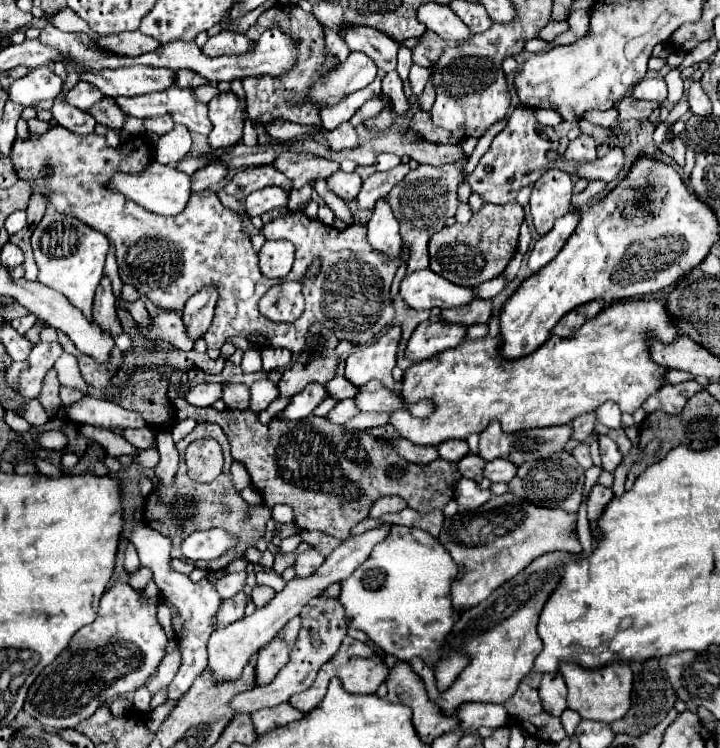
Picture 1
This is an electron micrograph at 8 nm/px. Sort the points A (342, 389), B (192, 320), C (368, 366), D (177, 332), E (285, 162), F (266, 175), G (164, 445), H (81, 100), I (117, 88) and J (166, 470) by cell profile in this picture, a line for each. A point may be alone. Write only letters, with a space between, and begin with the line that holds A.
A
B
C
D
E
F
G J
H
I

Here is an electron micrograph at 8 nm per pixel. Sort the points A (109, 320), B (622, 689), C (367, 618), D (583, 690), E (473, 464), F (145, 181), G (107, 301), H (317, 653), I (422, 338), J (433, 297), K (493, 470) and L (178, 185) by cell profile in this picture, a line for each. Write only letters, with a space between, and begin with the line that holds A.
A G
B D
C
E
F L
H
I
J
K

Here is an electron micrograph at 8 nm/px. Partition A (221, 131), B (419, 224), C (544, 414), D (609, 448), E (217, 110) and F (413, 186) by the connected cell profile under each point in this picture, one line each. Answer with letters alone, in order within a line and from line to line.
A E
B F
C
D

